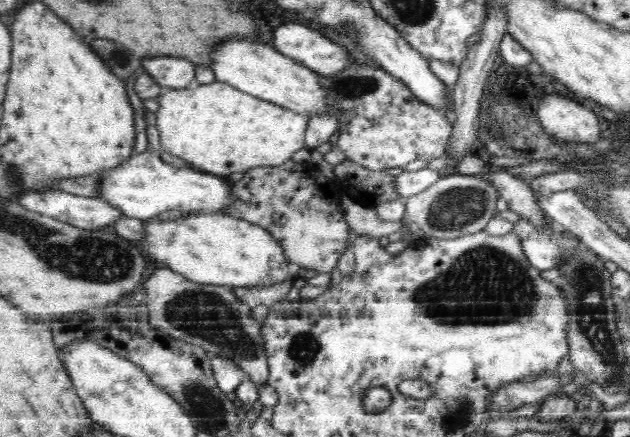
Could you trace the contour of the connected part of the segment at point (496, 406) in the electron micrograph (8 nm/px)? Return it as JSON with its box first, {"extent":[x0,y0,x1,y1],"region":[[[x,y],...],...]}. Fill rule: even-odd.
{"extent":[485,376,566,419],"region":[[[549,376],[532,382],[518,379],[500,387],[490,399],[485,408],[490,419],[508,418],[510,412],[518,410],[524,404],[539,403],[542,399],[554,397],[560,393],[566,381],[560,377]]]}

